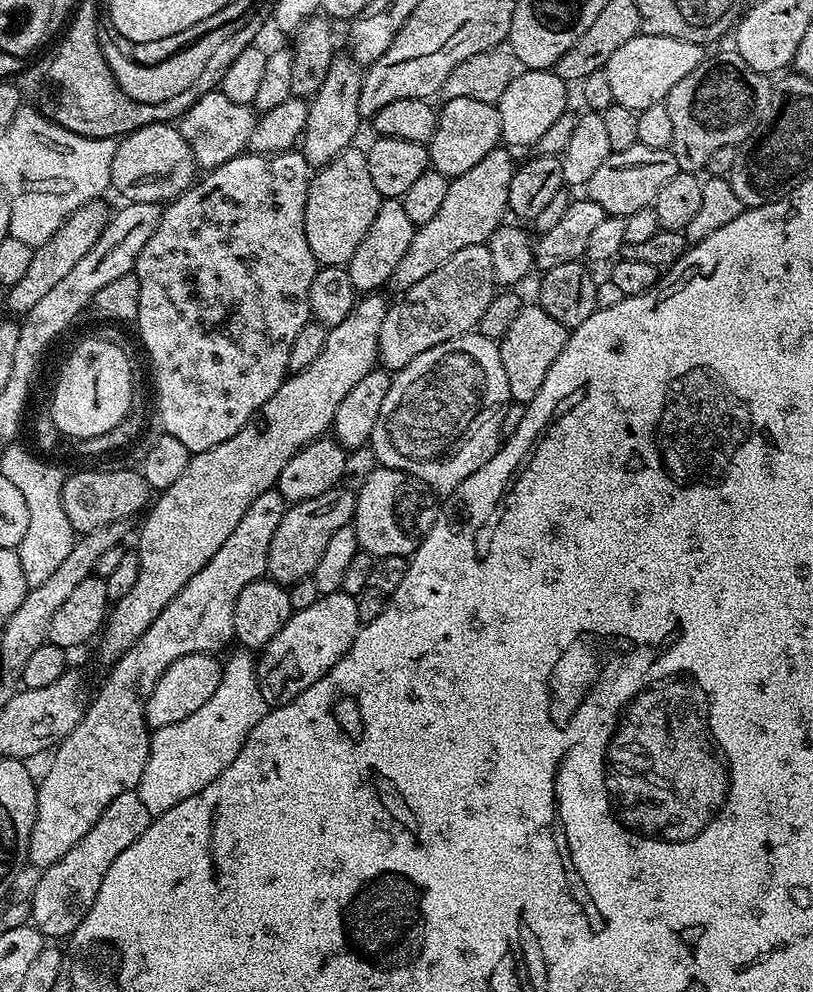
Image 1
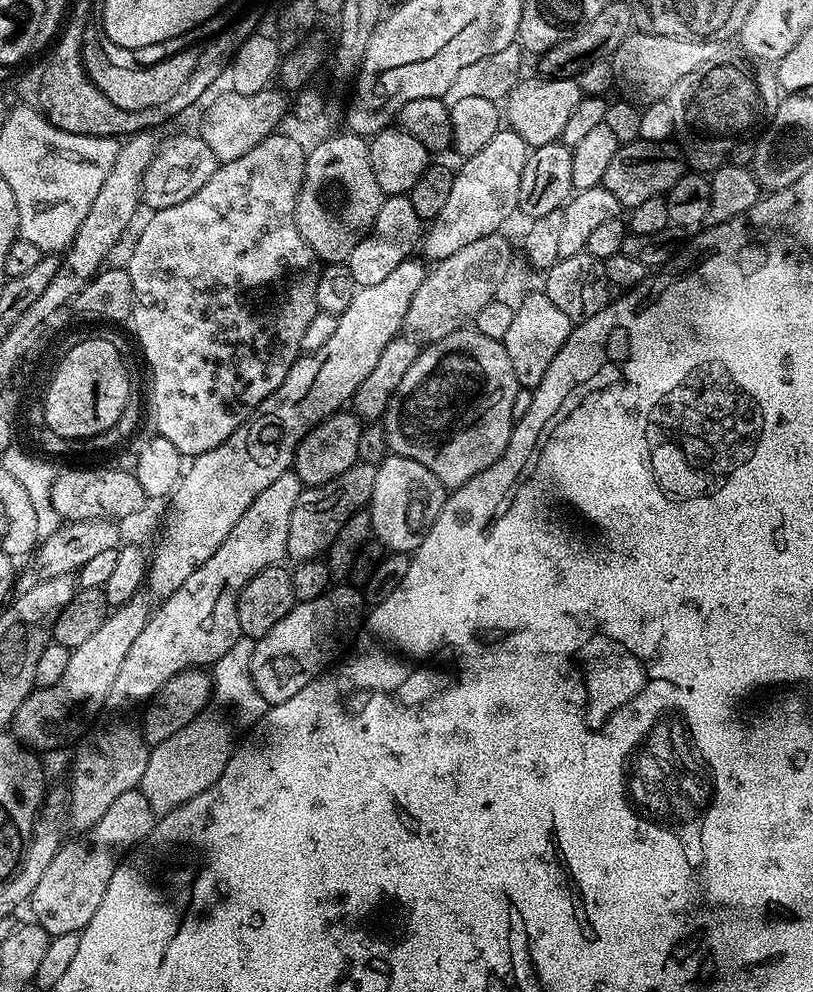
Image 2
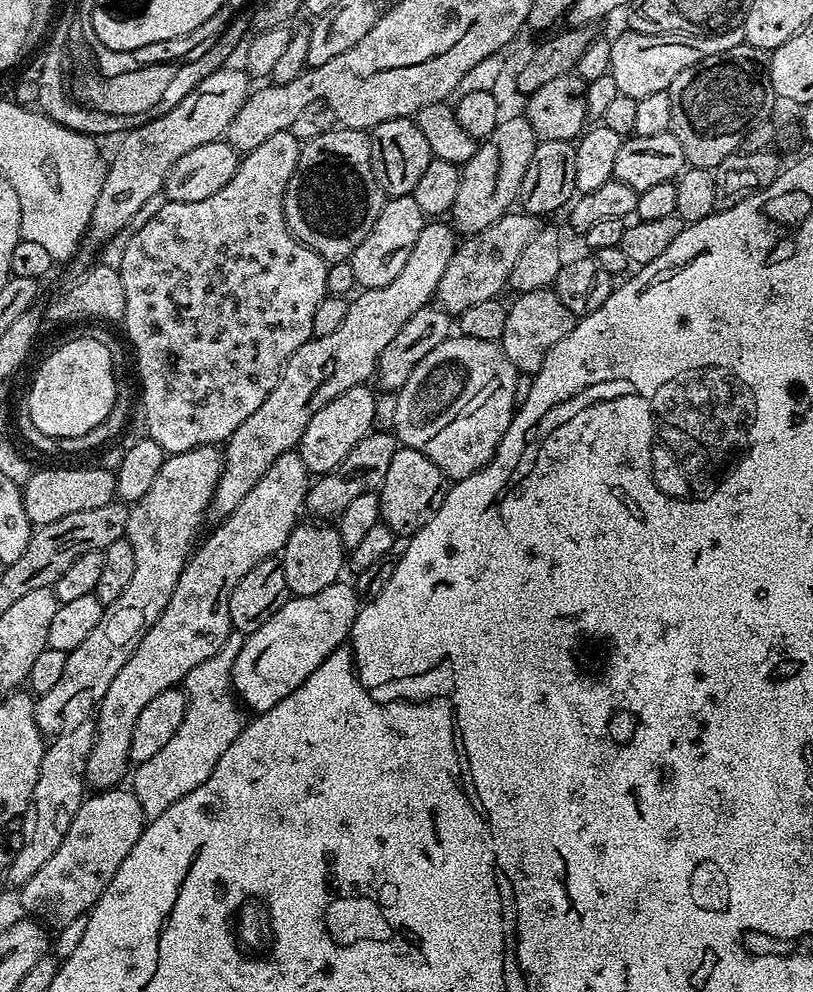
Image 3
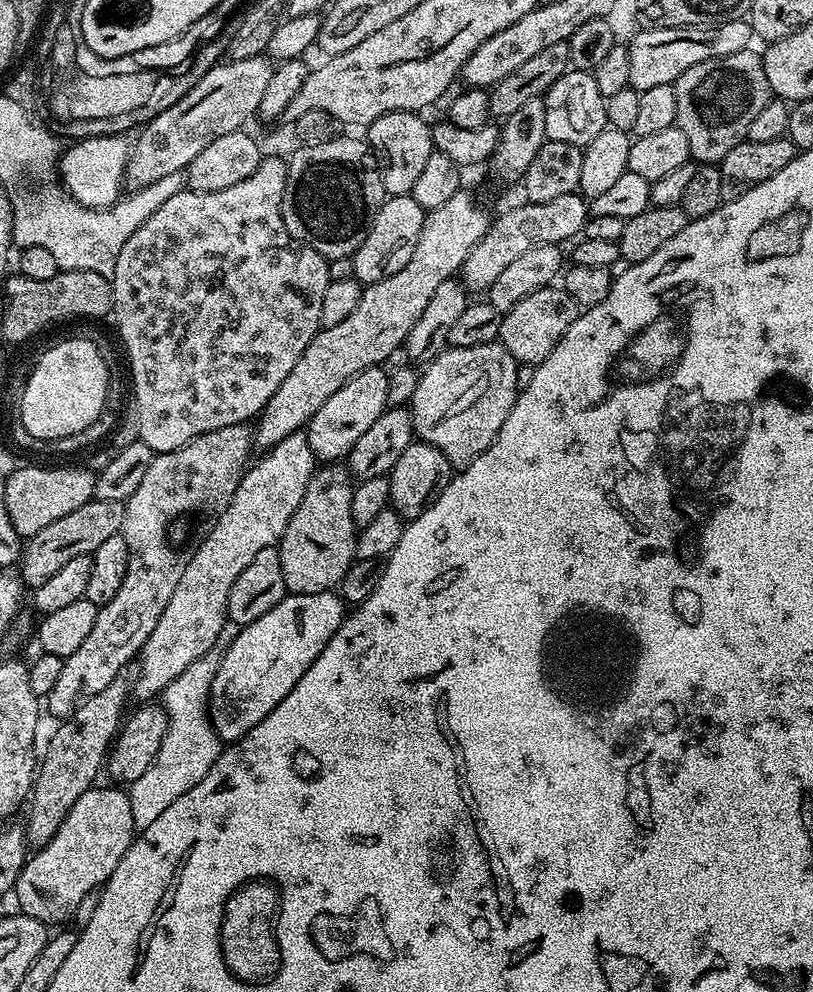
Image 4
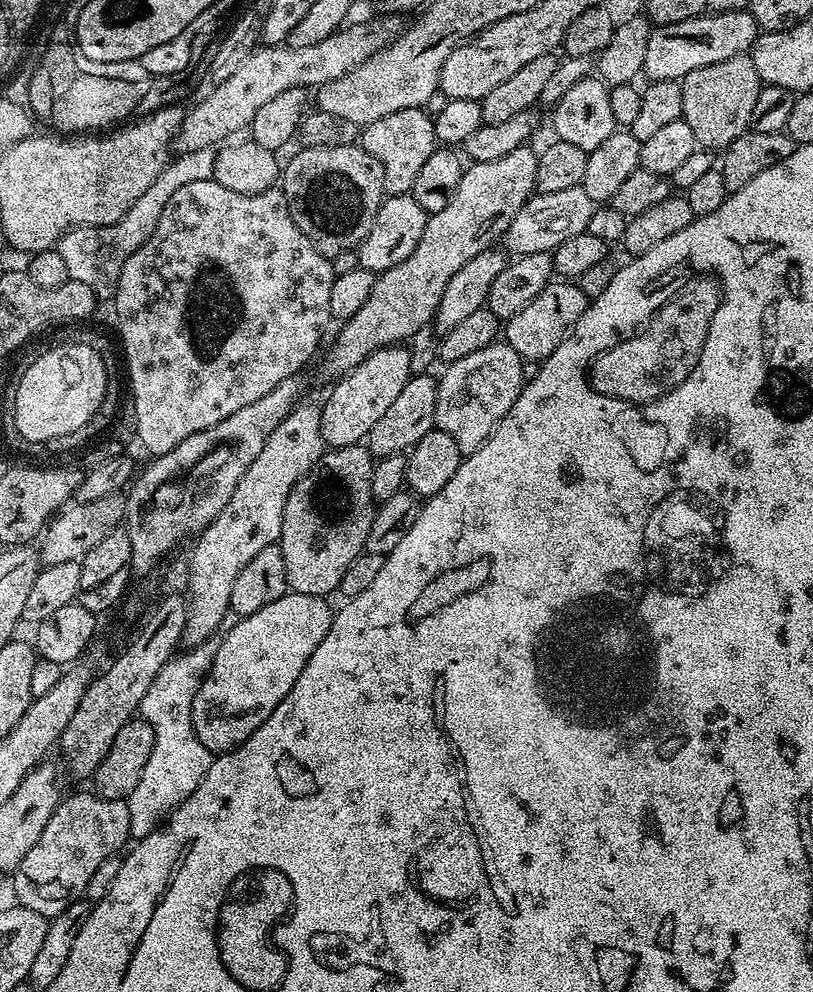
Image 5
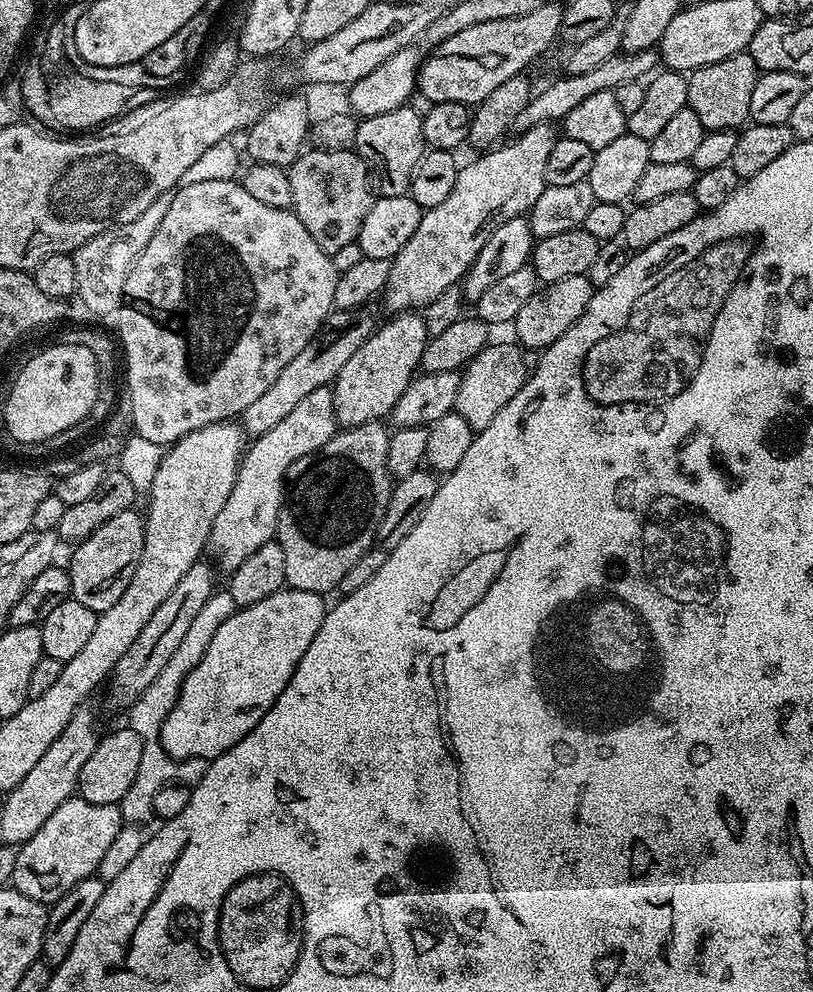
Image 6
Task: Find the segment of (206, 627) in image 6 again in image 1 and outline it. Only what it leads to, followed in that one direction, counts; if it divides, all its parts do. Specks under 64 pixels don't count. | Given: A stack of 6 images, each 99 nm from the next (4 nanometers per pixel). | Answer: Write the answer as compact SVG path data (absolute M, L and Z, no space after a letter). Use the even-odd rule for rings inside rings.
M239 651L227 653L228 661L225 659L222 664L222 682L210 702L194 710L190 718L182 718L182 722L162 726L151 733L146 770L142 770L138 791L154 818L210 786L238 758L238 750L242 750L250 730L269 712L270 705L262 698L256 677L257 657L251 651Z

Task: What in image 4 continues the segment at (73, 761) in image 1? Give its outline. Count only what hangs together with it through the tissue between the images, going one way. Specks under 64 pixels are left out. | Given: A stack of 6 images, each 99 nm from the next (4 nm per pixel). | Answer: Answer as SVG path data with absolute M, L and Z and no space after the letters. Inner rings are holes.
M304 430L282 438L282 442L267 449L261 456L264 457L245 471L238 490L234 490L234 498L190 558L190 566L186 566L178 586L174 586L174 594L170 594L170 602L166 602L166 610L162 610L158 626L154 626L150 638L146 638L140 647L140 673L134 676L131 690L137 701L155 701L164 688L170 686L182 670L186 670L186 666L202 658L202 654L214 646L228 619L228 599L234 578L238 578L238 574L254 562L254 554L279 545L318 467L316 456L310 450L308 433Z

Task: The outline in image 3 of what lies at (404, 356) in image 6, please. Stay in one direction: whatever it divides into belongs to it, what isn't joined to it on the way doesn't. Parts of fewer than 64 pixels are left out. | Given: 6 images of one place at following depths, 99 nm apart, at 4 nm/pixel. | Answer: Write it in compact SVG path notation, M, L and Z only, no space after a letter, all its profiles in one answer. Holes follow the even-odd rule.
M368 384L354 386L338 394L338 398L326 402L326 406L322 406L322 410L318 410L314 418L310 418L298 445L300 457L309 473L333 472L338 462L342 462L342 458L346 458L346 454L350 454L350 450L354 450L354 446L358 446L358 442L362 442L362 438L373 431L377 393L370 389Z

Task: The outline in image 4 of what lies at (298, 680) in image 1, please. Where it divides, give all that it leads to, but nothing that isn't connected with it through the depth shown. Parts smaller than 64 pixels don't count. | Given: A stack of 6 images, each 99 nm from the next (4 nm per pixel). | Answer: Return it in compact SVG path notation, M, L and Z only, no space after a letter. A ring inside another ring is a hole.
M335 591L301 596L288 594L278 602L278 606L266 610L262 618L241 627L238 638L234 638L234 642L224 652L208 695L208 718L221 741L241 740L247 732L254 730L254 726L258 726L258 722L266 718L266 714L270 714L270 710L274 710L274 706L278 706L278 702L282 702L282 698L286 698L286 694L290 694L290 690L294 690L294 686L298 686L298 678L310 670L314 658L318 658L326 642L334 638L345 615L346 605Z

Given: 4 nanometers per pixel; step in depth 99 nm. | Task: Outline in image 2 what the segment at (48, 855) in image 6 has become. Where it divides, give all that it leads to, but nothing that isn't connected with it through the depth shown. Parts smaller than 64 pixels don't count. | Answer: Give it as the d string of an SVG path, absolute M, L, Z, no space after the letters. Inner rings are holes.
M135 788L117 798L94 826L73 835L73 840L65 839L58 854L54 854L54 862L46 866L34 889L30 901L31 919L40 924L49 937L83 932L90 918L94 918L94 910L98 910L114 870L133 849L148 839L157 819L150 802L146 802L146 794Z

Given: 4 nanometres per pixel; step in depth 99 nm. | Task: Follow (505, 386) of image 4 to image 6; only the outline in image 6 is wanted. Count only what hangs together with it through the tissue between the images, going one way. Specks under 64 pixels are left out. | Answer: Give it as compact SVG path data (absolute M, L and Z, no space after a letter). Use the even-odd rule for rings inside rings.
M489 343L463 369L454 411L462 414L462 418L466 418L473 430L490 426L498 410L502 410L502 406L506 406L506 402L510 402L510 398L522 390L526 379L522 354L520 348L515 343L512 344Z

